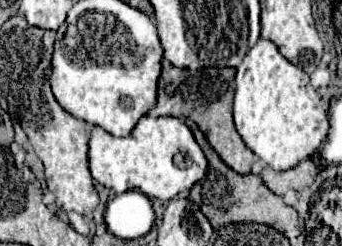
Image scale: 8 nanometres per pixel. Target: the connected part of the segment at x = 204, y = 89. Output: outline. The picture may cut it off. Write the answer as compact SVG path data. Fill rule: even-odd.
M165 59L161 61L161 77L159 77L159 91L157 91L157 103L155 107L147 113L149 117L187 117L199 125L203 131L205 139L209 145L217 151L217 155L233 169L239 171L241 175L251 173L253 163L259 161L259 157L249 151L235 131L233 125L233 93L235 93L235 69L225 67L225 69L199 69L199 71L189 71L189 69L177 69Z

